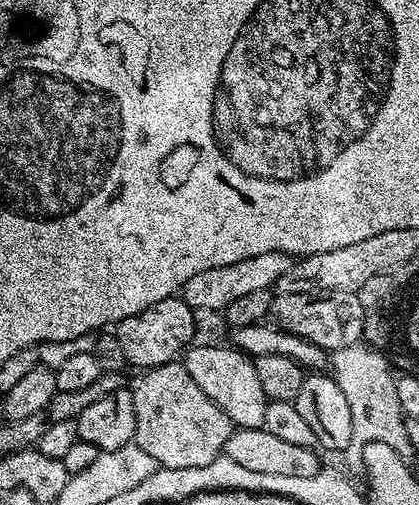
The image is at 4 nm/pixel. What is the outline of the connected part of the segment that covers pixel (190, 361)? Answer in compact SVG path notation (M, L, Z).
M223 343L215 346L192 344L181 364L187 368L189 375L193 375L193 383L197 383L197 387L201 387L201 391L205 391L205 395L209 395L209 399L213 399L225 415L229 415L232 426L261 429L268 399L265 391L261 391L261 379L257 379L254 360L234 347L226 349L225 346Z

